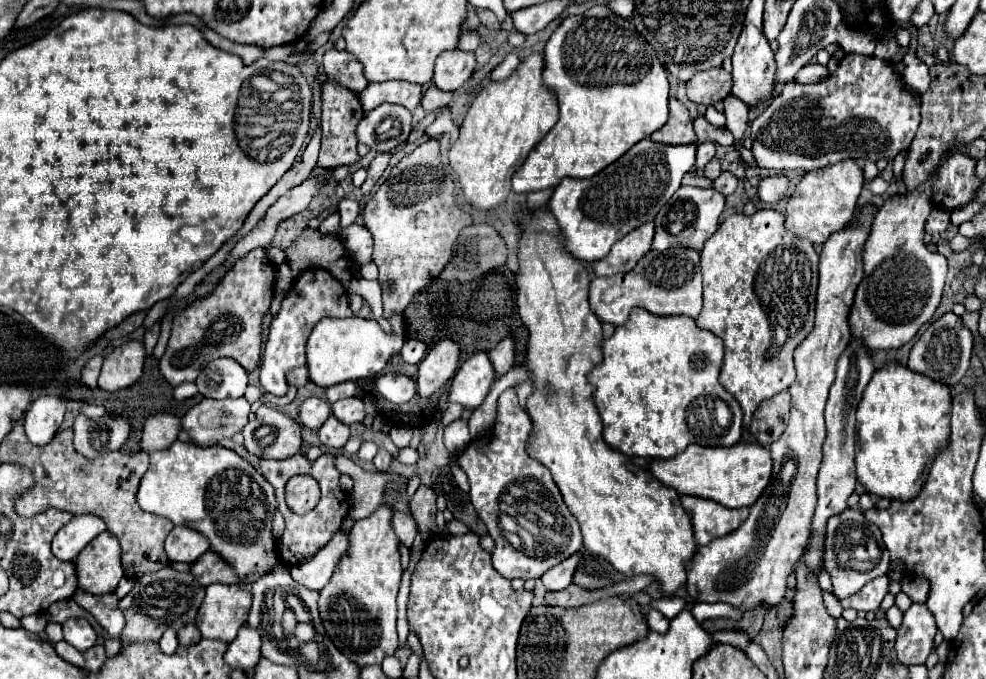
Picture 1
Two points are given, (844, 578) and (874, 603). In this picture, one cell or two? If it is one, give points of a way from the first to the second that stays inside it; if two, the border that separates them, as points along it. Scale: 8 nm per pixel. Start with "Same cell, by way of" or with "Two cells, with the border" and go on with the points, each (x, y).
Two cells, with the border (841, 600), (859, 593), (860, 589), (864, 588), (864, 585), (873, 581), (876, 577), (887, 575)

